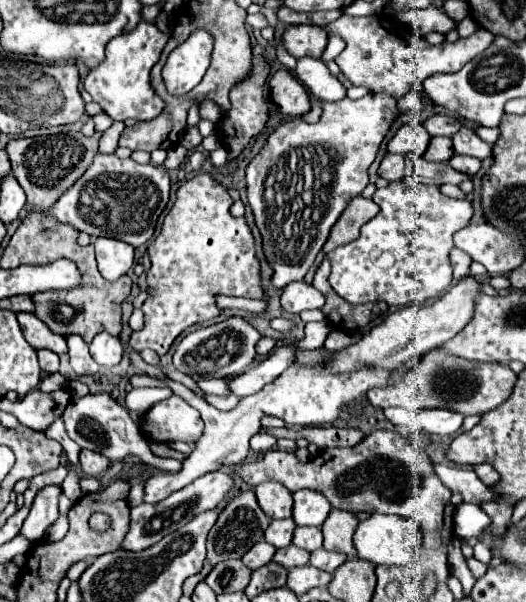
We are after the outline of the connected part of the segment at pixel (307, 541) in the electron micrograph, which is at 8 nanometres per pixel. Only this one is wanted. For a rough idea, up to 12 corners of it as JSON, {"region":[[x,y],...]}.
{"region":[[296,527],[292,543],[306,551],[322,547],[318,527]]}

